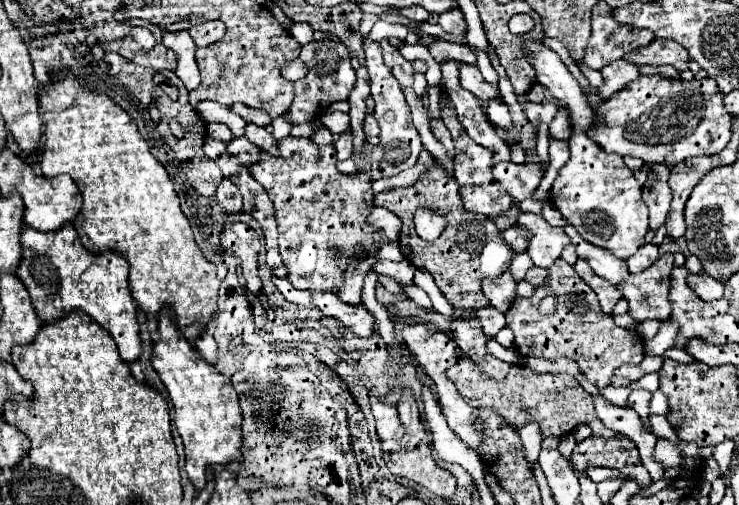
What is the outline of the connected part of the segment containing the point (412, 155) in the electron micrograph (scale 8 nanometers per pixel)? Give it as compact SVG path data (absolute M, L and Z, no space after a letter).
M364 37L364 55L366 55L366 67L370 73L370 81L372 81L372 99L376 103L374 109L374 117L378 119L380 125L380 145L374 147L372 151L372 177L374 179L382 179L382 177L392 177L398 175L402 171L406 171L408 167L412 167L418 159L418 153L422 151L422 143L420 143L420 135L416 131L416 127L412 125L412 117L410 117L410 107L404 99L404 93L400 89L400 83L392 77L390 69L386 67L384 59L382 59L382 47L380 43L372 41L370 37Z

